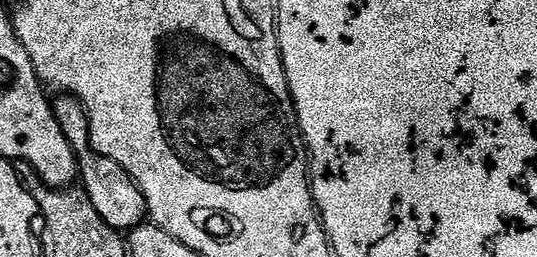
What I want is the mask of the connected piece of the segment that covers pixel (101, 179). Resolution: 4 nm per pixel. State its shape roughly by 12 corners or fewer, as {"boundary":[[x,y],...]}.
{"boundary":[[61,94],[53,113],[76,155],[79,184],[122,234],[146,223],[127,170],[91,146],[89,115]]}

